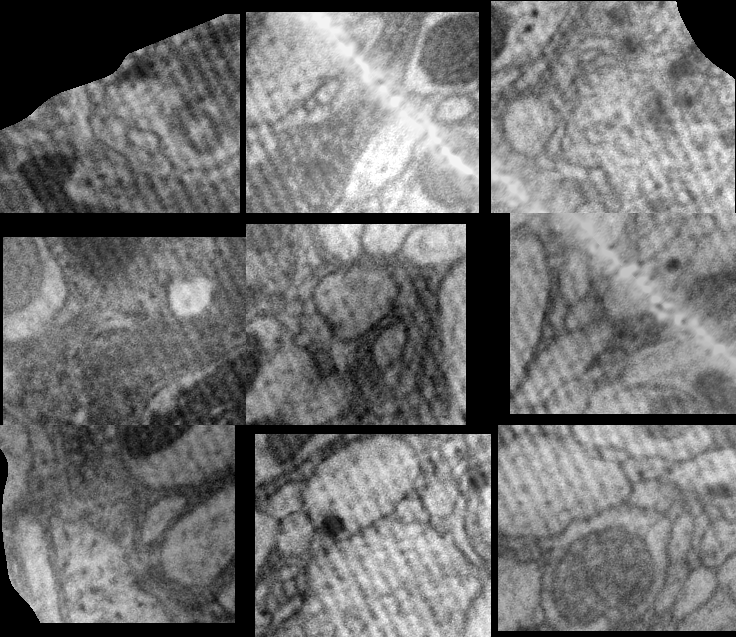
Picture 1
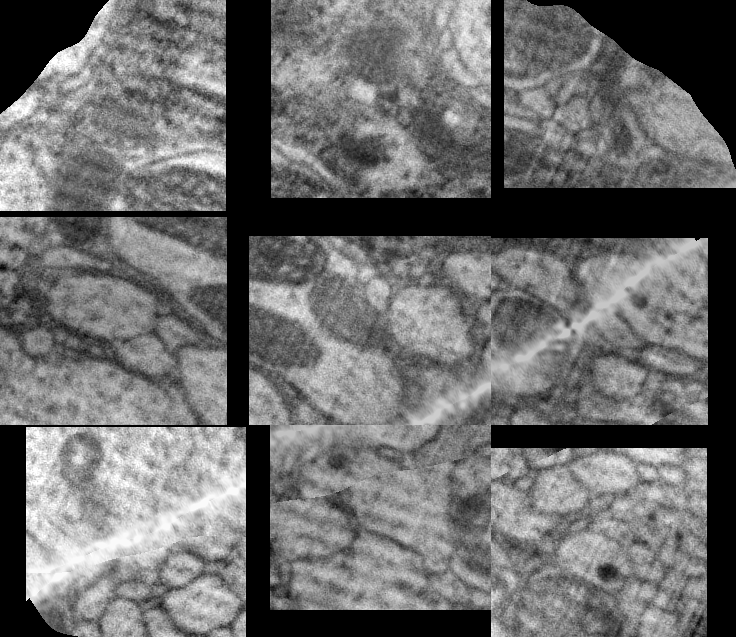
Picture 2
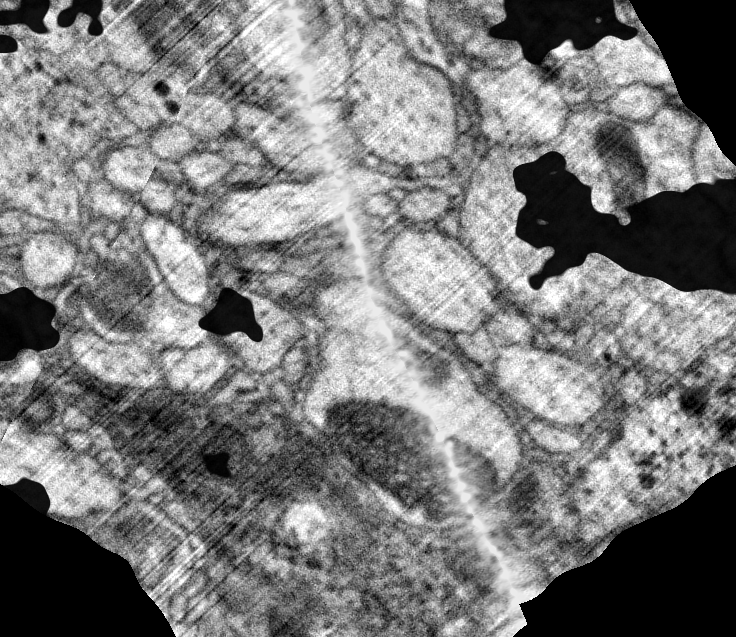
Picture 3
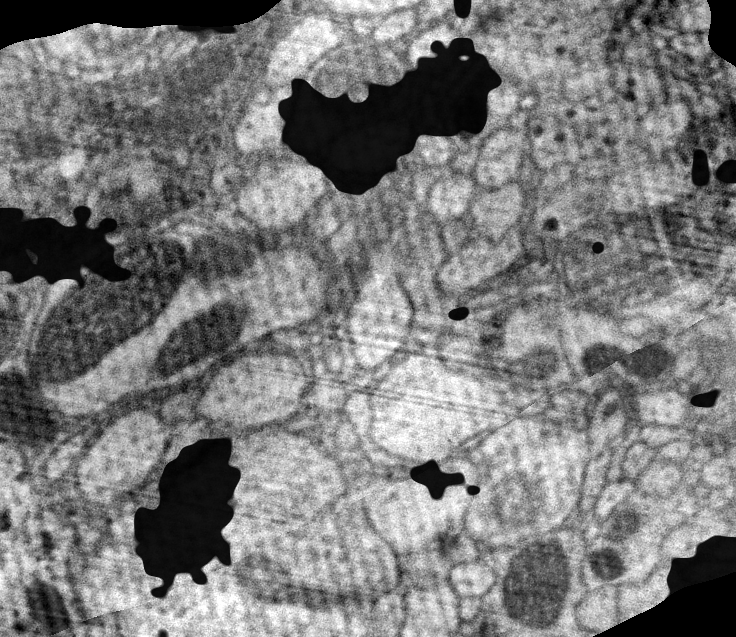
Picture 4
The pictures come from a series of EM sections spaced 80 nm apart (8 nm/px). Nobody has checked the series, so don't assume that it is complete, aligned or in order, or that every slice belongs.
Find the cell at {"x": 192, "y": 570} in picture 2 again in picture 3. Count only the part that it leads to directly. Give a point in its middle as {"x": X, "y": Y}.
{"x": 638, "y": 102}

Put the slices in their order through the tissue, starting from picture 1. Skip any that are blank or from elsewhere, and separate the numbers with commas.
1, 3, 4, 2

